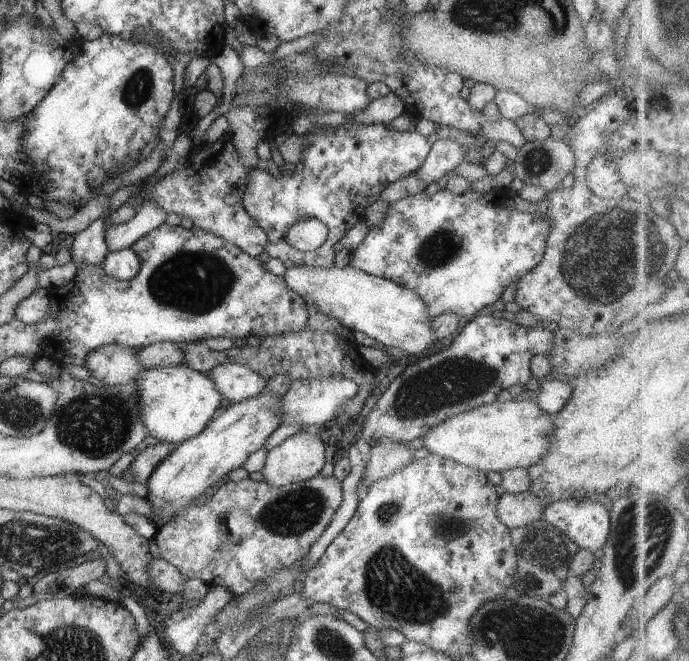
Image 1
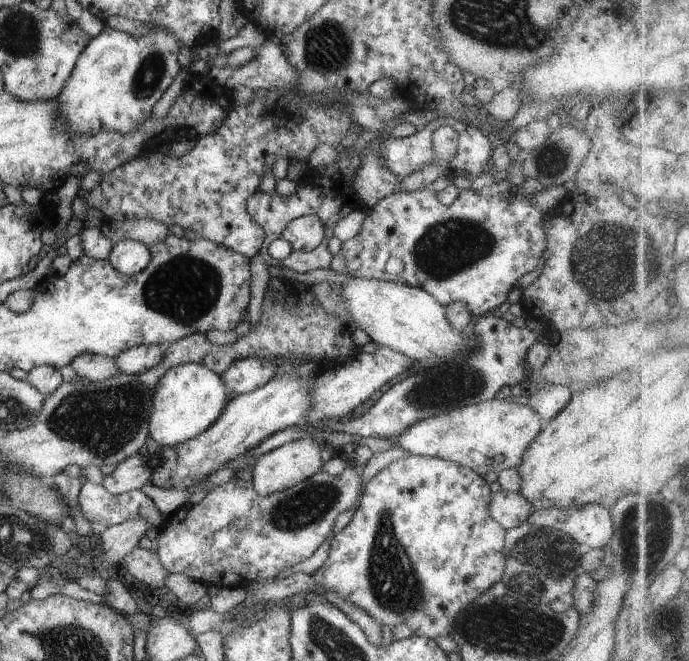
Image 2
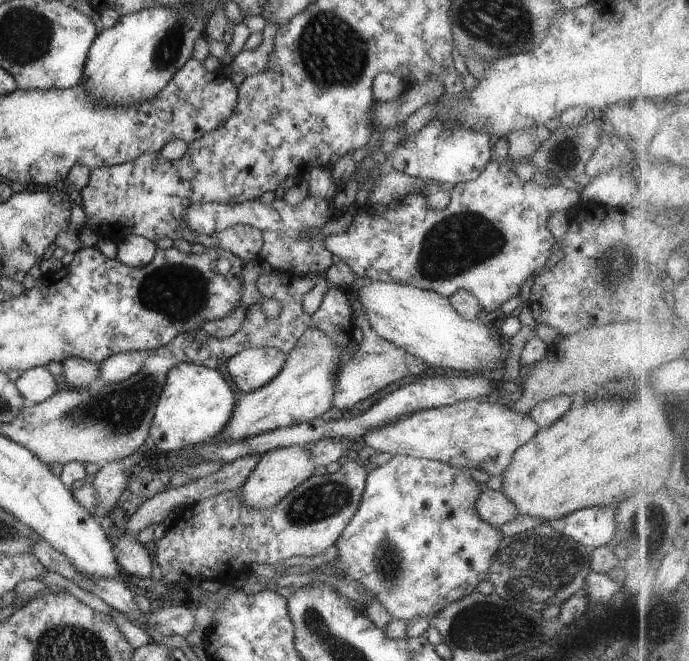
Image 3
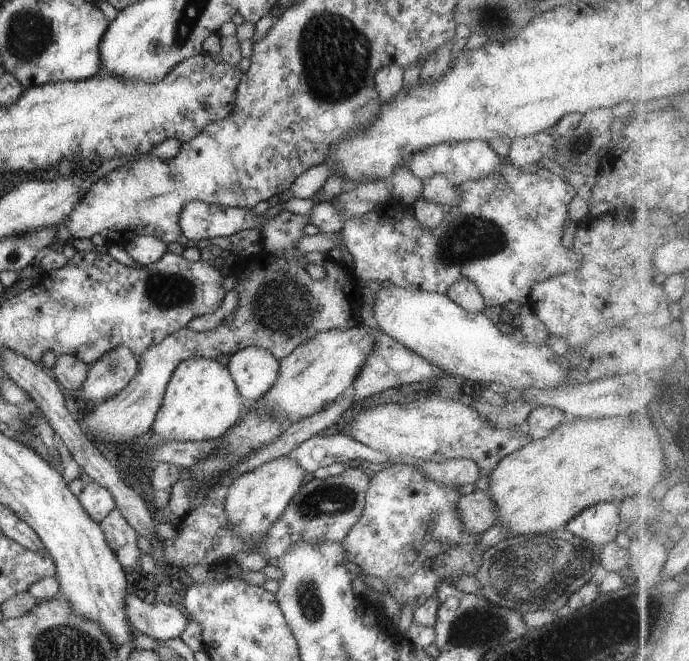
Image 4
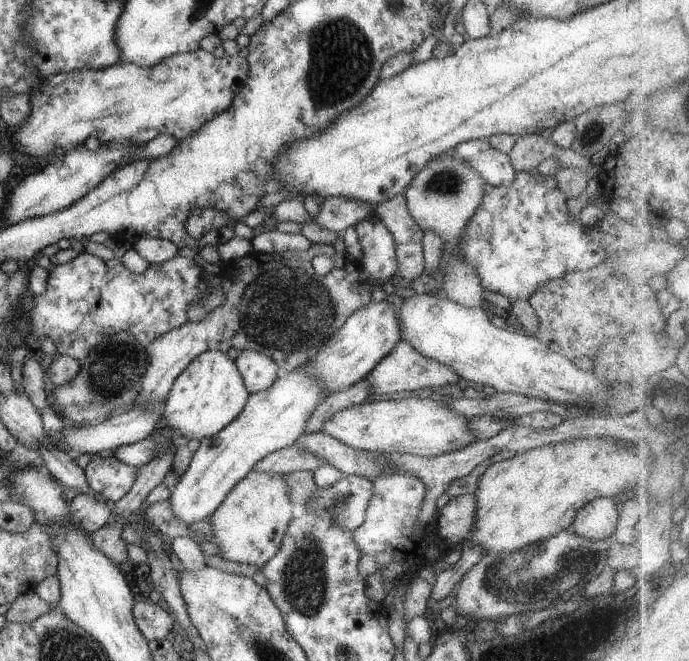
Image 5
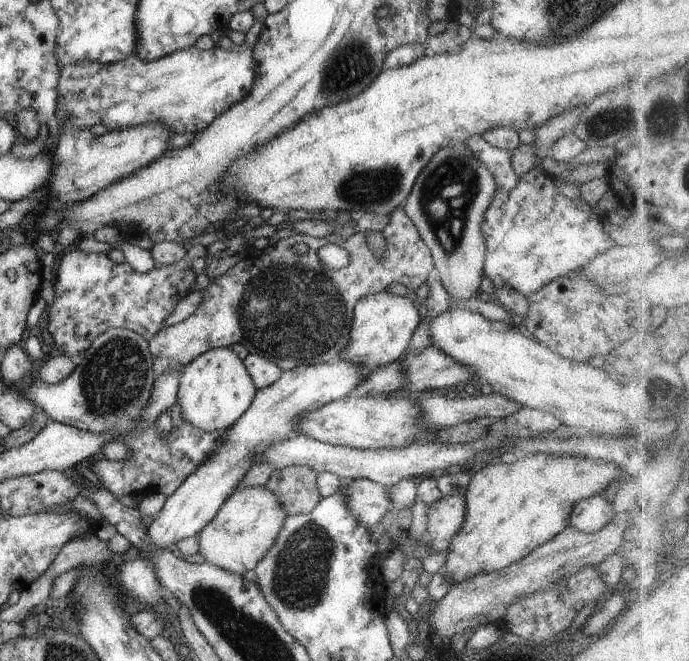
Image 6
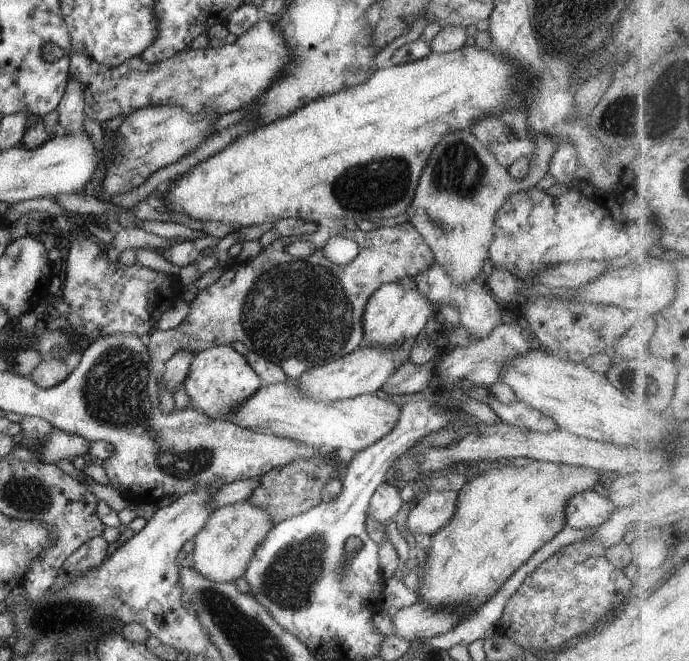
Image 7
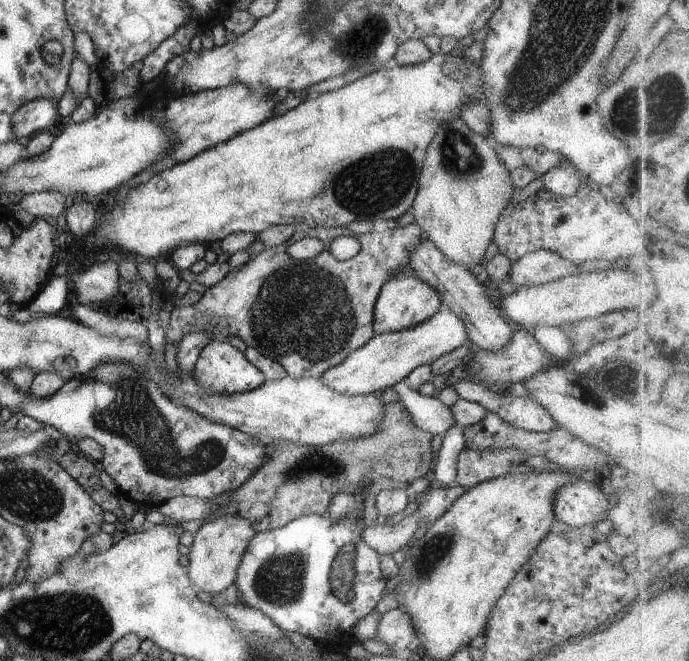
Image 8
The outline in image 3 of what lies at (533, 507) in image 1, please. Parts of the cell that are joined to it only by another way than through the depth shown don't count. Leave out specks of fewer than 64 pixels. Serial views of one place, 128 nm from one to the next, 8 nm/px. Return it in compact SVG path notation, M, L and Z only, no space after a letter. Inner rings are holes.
M484 490L476 500L476 512L482 520L491 526L502 528L508 522L514 522L517 517L517 508L514 502L502 490Z

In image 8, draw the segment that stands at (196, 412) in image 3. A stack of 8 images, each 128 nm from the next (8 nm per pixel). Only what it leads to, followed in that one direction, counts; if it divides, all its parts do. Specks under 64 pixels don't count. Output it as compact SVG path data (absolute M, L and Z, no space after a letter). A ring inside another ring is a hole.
M210 341L201 351L192 370L194 380L202 386L204 392L214 394L240 394L250 392L264 384L266 378L244 353L228 341Z

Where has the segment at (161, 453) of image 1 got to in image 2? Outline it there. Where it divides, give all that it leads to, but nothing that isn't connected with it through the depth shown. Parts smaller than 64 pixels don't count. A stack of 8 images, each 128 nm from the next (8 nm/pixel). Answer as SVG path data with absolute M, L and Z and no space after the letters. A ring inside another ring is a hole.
M141 452L139 455L132 456L124 462L117 464L112 474L105 476L104 480L102 480L102 485L104 485L104 488L106 488L110 494L121 495L125 492L141 490L142 486L150 481L152 468L148 466L147 460L145 460L145 462L142 460L142 454L147 455L145 452Z

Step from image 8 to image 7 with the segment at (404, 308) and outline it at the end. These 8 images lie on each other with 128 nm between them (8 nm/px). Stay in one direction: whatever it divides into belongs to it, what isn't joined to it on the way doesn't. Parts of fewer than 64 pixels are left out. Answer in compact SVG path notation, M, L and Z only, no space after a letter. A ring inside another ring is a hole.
M386 283L380 286L374 294L371 294L366 302L366 308L362 314L362 340L364 346L402 346L418 334L429 329L438 318L436 305L420 296L417 287L411 290L398 283Z

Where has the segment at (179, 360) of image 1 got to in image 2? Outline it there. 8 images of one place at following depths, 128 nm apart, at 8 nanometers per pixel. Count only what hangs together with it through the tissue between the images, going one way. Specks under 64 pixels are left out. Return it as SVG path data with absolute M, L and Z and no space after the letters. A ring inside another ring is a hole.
M161 345L132 347L120 352L116 358L116 366L120 373L139 375L158 366L164 358L165 347Z

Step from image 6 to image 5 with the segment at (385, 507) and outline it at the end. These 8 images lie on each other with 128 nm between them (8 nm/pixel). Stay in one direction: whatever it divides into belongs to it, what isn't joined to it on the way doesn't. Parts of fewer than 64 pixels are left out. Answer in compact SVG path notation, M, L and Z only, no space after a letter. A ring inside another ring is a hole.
M344 475L328 488L318 488L304 504L308 514L330 512L334 522L342 528L355 531L366 520L374 483L366 476Z

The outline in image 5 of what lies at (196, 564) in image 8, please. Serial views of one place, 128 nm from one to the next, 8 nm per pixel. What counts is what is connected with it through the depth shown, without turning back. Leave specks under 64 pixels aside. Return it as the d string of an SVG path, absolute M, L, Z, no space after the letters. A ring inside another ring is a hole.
M250 471L246 478L242 478L231 488L228 496L211 515L213 543L220 548L219 556L263 567L267 560L274 558L286 536L288 523L293 519L292 505L284 473Z

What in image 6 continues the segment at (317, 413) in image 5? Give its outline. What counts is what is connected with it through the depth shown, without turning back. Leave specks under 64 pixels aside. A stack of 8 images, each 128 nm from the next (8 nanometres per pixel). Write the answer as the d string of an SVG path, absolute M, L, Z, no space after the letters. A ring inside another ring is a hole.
M397 361L388 363L384 366L378 366L374 369L352 392L348 392L346 397L367 397L378 396L378 394L392 394L400 388L406 386L402 368Z

